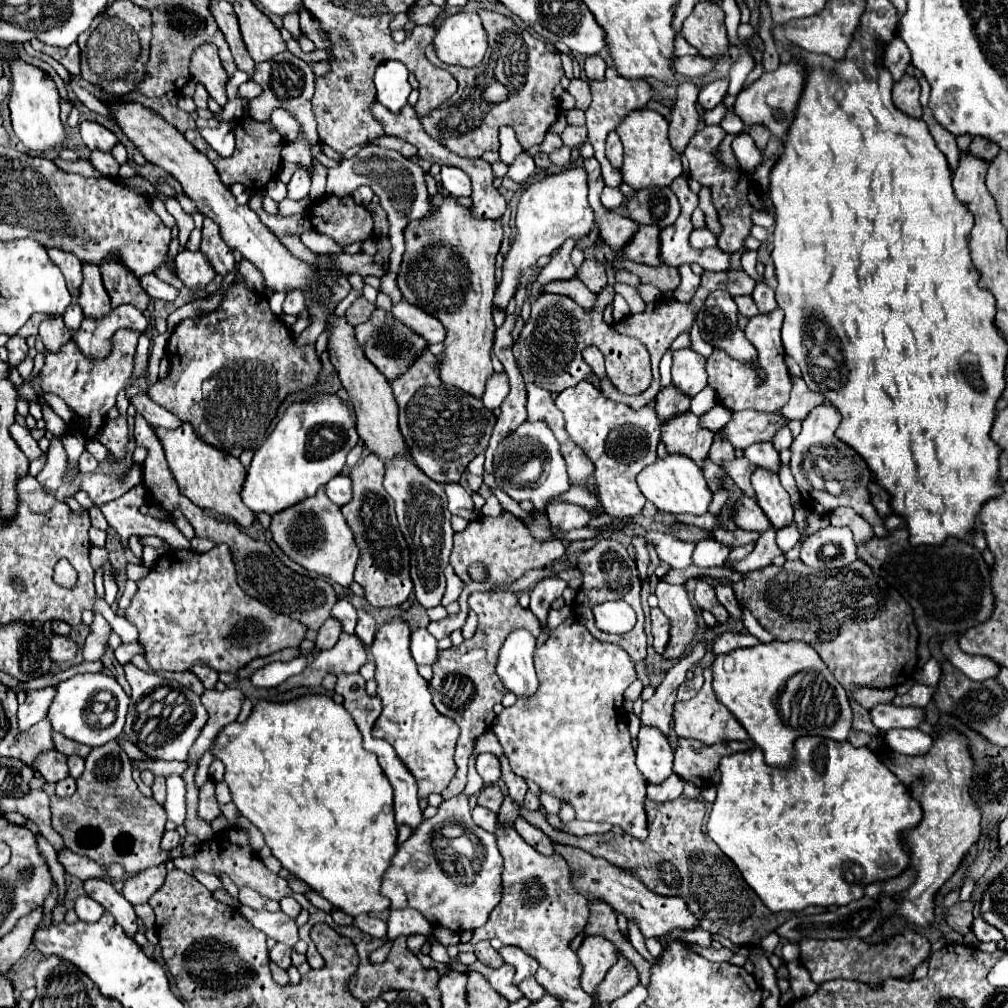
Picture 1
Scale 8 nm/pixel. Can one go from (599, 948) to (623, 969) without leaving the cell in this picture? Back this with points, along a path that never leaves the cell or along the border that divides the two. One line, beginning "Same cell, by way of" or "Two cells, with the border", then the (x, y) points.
Two cells, with the border (595, 998), (599, 996), (599, 986), (604, 982), (604, 979), (606, 978), (608, 971), (614, 966), (614, 963), (616, 963), (617, 961), (617, 950)

